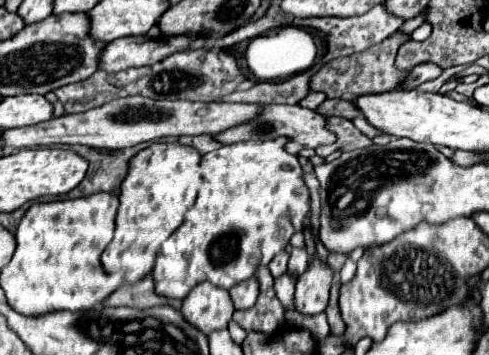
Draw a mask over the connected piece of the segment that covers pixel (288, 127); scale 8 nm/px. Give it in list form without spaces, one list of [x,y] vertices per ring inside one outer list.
[[[268,104],[264,106],[264,112],[254,122],[230,128],[218,134],[216,140],[220,140],[222,144],[232,144],[232,142],[242,142],[242,140],[270,140],[274,136],[288,136],[292,140],[286,146],[288,152],[298,154],[304,148],[318,148],[322,144],[332,144],[332,140],[336,140],[336,134],[328,130],[326,124],[328,124],[328,118],[320,116],[316,110],[302,108],[302,106],[288,106],[288,104]]]

